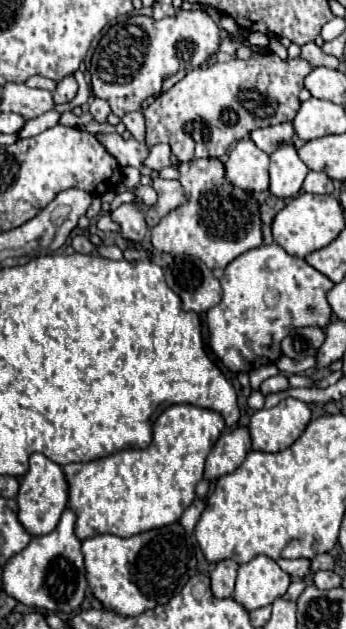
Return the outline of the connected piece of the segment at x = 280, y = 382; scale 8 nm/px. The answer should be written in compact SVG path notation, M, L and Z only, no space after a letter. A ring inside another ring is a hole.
M277 374L277 376L267 378L267 380L261 382L261 392L263 392L263 396L267 396L267 394L271 394L271 392L285 390L285 388L289 388L289 382L287 382L287 378L285 378L283 374Z

